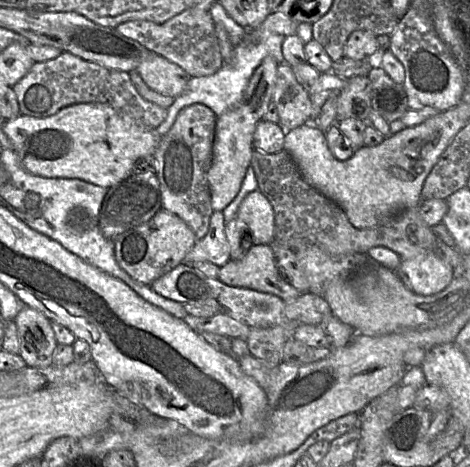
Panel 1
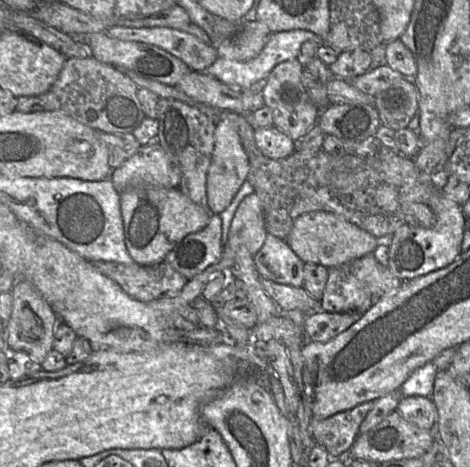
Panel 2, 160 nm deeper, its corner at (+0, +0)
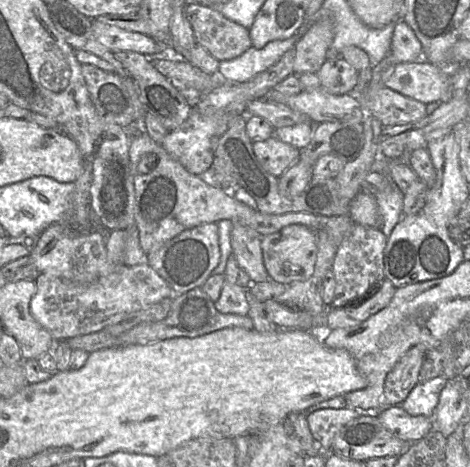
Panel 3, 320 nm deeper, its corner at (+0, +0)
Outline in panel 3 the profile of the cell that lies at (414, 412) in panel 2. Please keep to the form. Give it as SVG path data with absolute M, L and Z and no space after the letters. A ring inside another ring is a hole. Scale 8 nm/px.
M401 405L385 407L378 412L385 428L408 444L419 441L434 428L432 417L412 416Z

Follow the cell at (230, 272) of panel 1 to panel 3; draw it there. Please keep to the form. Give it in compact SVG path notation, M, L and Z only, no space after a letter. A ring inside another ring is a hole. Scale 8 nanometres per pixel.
M291 224L275 233L262 236L260 246L269 279L288 286L294 282L305 281L312 275L317 260L317 235L307 226Z

